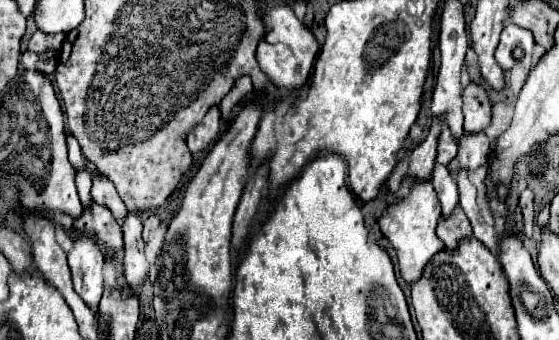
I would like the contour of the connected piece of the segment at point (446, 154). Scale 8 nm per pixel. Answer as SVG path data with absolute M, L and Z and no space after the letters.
M443 127L439 139L437 139L437 163L443 163L443 165L449 165L455 155L457 155L457 141L453 141L449 129Z

